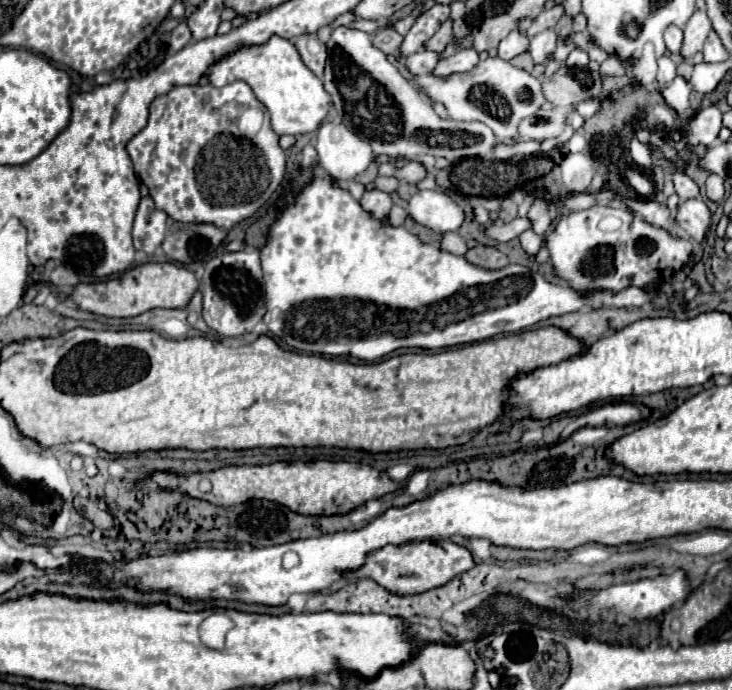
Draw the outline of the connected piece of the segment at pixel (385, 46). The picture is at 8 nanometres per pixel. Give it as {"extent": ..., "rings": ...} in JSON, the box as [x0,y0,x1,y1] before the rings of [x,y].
{"extent":[373,28,403,54],"rings":[[[395,28],[379,30],[379,32],[373,36],[373,44],[375,44],[379,50],[383,50],[385,54],[397,54],[401,42],[403,42],[403,36],[401,36]]]}

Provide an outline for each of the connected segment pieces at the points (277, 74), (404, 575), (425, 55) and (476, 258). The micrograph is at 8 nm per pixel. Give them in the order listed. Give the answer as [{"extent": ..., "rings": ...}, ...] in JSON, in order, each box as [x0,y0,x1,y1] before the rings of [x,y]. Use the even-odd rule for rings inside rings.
[{"extent":[207,36,331,134],"rings":[[[271,36],[265,44],[245,44],[231,54],[219,58],[207,72],[211,86],[225,86],[235,80],[247,82],[259,102],[265,104],[271,116],[271,128],[277,134],[309,134],[325,120],[331,96],[327,96],[323,82],[303,64],[295,44],[281,36]]]},{"extent":[345,540,475,594],"rings":[[[419,540],[419,544],[387,544],[387,548],[379,548],[379,552],[371,552],[367,556],[367,564],[359,568],[359,572],[345,572],[345,580],[355,580],[355,578],[373,578],[379,582],[383,588],[397,592],[397,594],[417,594],[425,592],[429,588],[441,586],[455,578],[457,574],[471,570],[475,566],[473,554],[451,540]]]},{"extent":[405,50,439,76],"rings":[[[421,50],[417,54],[411,54],[405,58],[405,68],[411,72],[411,76],[423,76],[427,72],[433,70],[433,66],[437,64],[439,54],[431,52],[431,50]]]},{"extent":[465,246,507,270],"rings":[[[477,246],[477,248],[471,248],[465,258],[481,268],[489,268],[489,270],[495,270],[495,268],[503,268],[507,264],[507,256],[503,252],[499,252],[497,248],[491,248],[491,246]]]}]

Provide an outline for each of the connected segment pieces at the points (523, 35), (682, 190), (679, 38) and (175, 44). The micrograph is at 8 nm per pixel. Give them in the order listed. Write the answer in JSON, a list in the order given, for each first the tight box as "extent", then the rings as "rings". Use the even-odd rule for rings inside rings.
[{"extent":[497,28,531,60],"rings":[[[513,28],[507,34],[507,38],[501,40],[501,44],[497,48],[497,52],[499,52],[497,56],[503,58],[503,60],[511,60],[511,58],[515,58],[523,52],[529,52],[529,42],[531,42],[531,38],[527,36],[527,32],[523,32],[519,28]]]},{"extent":[671,174,699,200],"rings":[[[673,174],[671,176],[673,184],[675,184],[675,192],[679,194],[681,200],[689,200],[689,198],[697,198],[699,196],[699,186],[695,184],[695,180],[691,180],[685,174]]]},{"extent":[665,24,683,52],"rings":[[[671,24],[667,30],[665,30],[665,44],[667,44],[667,50],[669,52],[679,52],[681,44],[683,44],[683,30],[675,24]]]},{"extent":[169,22,191,50],"rings":[[[179,22],[177,28],[171,32],[171,42],[169,44],[171,44],[173,50],[181,50],[189,42],[191,42],[191,32],[189,32],[185,22]]]}]

